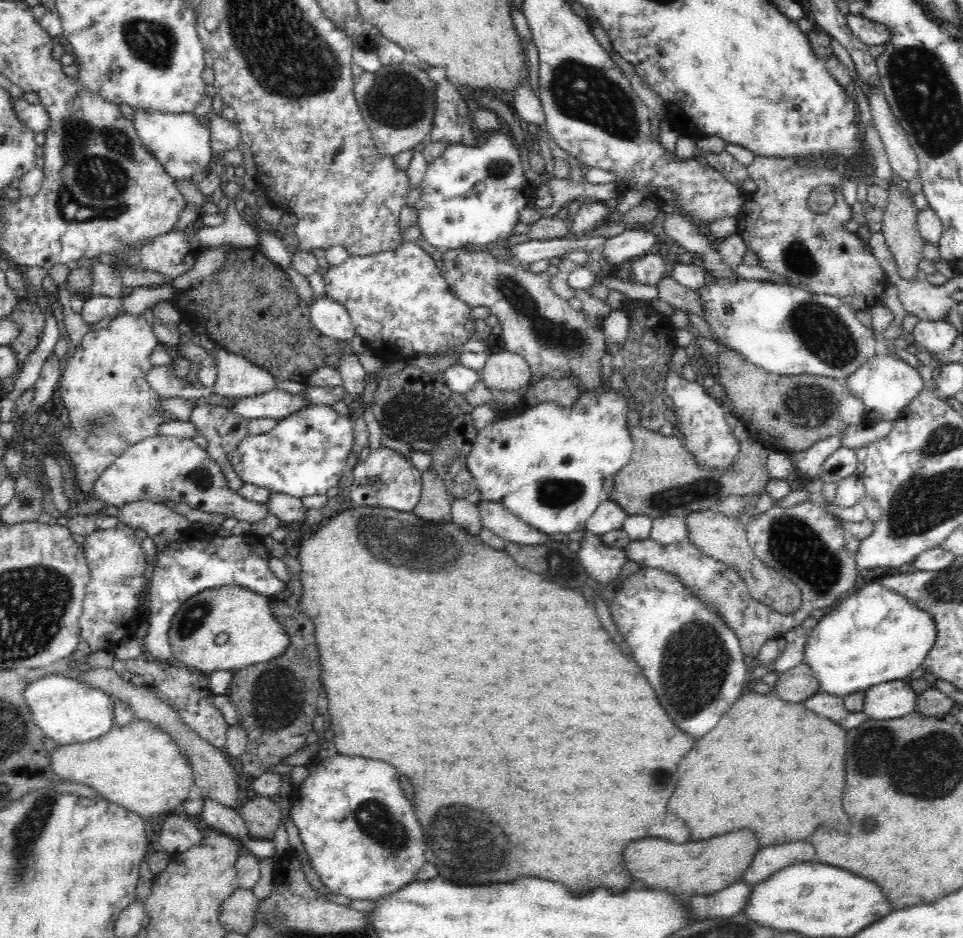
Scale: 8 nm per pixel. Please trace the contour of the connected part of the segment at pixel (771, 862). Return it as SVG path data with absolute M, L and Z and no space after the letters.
M788 844L788 846L774 846L774 848L762 848L754 854L748 870L742 873L740 880L751 886L768 878L781 868L796 864L796 862L808 862L814 856L814 848L808 844Z

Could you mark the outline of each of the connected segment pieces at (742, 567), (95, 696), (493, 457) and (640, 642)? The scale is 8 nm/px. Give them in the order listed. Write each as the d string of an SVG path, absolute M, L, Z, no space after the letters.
M713 509L690 512L682 520L686 525L687 539L690 544L693 544L704 556L709 556L727 568L735 570L744 581L752 598L772 607L772 610L778 613L790 614L800 608L801 592L785 576L768 568L754 555L747 537L747 530L740 521L728 519Z
M61 674L44 675L27 684L22 691L34 724L44 736L58 745L85 743L110 732L113 723L113 699L101 690Z
M604 387L600 388L598 392L584 392L580 396L578 404L572 406L572 408L560 408L553 402L546 402L546 404L538 404L532 410L526 410L526 412L520 412L518 408L498 412L495 418L495 424L490 425L483 431L477 432L476 442L472 444L473 450L467 461L467 466L473 475L473 479L479 484L478 498L486 502L503 504L520 521L530 524L539 531L551 536L556 536L556 534L570 534L570 532L576 532L576 530L585 530L588 520L596 511L596 507L602 502L602 490L604 490L602 486L603 478L614 476L624 464L628 464L634 448L627 431L628 425L626 424L626 417L624 415L624 411L626 410L624 399L614 391L612 393L604 393L602 391L603 389Z
M642 567L628 576L626 582L620 591L614 591L610 597L613 599L609 607L612 618L628 648L632 648L634 660L654 690L658 704L664 712L668 712L668 718L680 732L698 740L720 722L720 718L744 693L742 682L749 672L740 641L715 612L693 598L673 574L658 568Z

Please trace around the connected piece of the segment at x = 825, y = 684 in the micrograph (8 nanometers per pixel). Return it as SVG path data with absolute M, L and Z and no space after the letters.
M868 584L856 594L846 596L838 602L835 610L832 609L817 622L804 641L801 663L812 671L820 691L830 696L845 697L848 694L865 692L877 684L904 680L910 676L932 648L935 634L934 621L927 612L908 604L903 596L884 589L880 584Z

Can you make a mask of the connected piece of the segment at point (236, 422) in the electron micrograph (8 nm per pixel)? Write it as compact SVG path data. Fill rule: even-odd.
M197 405L190 412L189 422L206 438L206 451L220 466L232 490L238 492L243 481L236 475L230 456L247 435L248 418L232 414L224 406Z

